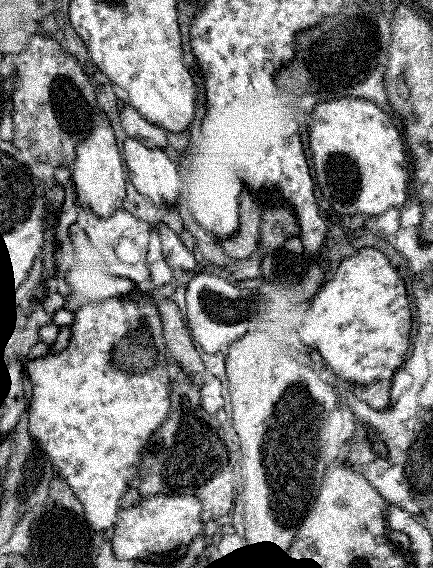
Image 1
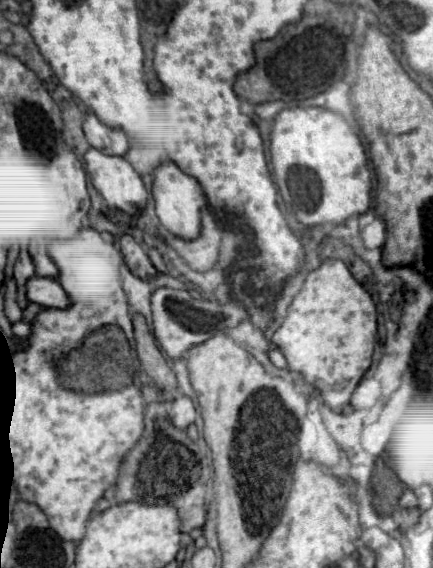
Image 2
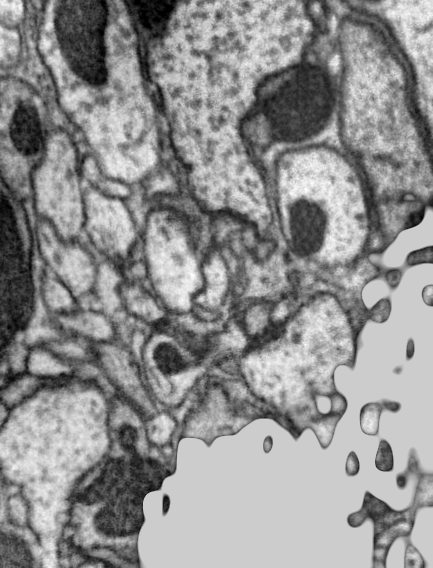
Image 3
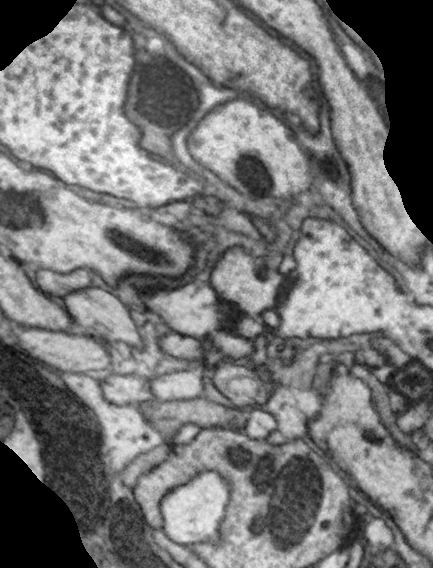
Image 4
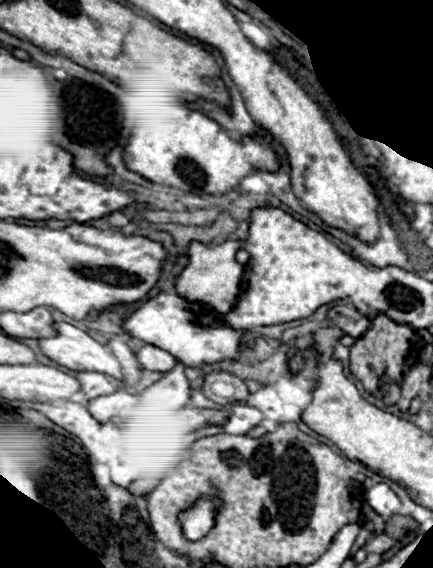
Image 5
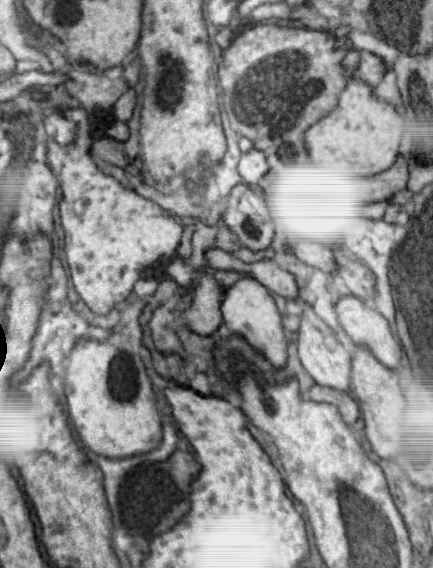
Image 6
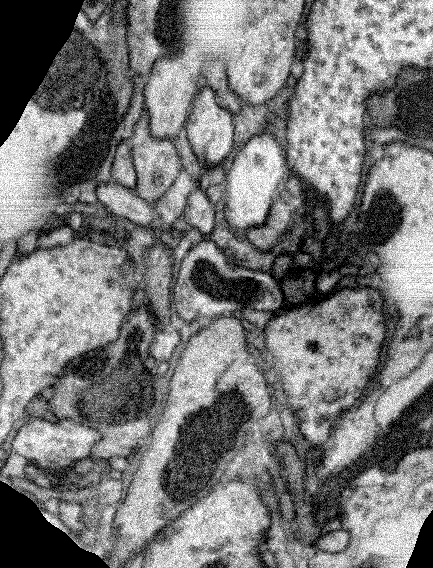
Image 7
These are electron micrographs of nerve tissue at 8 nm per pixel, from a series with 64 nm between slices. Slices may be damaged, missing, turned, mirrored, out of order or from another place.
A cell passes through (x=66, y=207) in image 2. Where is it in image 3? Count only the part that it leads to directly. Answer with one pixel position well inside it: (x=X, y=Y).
(x=57, y=195)

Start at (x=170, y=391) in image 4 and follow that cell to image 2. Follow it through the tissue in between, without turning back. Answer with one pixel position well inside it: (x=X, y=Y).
(x=41, y=291)

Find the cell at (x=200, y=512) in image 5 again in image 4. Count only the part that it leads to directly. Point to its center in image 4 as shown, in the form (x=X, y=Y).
(x=193, y=512)

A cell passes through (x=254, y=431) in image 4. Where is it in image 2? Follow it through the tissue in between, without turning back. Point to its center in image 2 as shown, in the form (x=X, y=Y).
(x=182, y=413)

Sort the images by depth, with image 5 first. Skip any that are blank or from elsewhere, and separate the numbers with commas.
5, 4, 6, 3, 7, 1, 2

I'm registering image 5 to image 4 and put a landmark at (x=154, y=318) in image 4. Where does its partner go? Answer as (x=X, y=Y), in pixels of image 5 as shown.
(x=120, y=335)

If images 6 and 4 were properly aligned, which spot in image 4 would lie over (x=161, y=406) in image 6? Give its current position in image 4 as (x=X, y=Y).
(x=202, y=174)

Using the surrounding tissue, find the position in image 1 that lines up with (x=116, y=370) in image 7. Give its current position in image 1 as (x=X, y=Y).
(x=177, y=436)

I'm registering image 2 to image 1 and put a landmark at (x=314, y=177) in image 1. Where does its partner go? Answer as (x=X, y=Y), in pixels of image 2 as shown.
(x=279, y=189)

